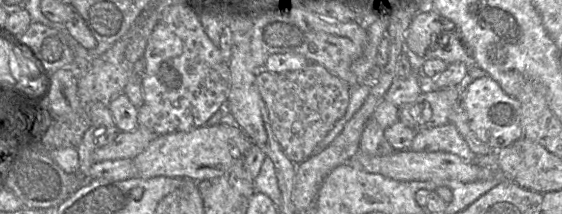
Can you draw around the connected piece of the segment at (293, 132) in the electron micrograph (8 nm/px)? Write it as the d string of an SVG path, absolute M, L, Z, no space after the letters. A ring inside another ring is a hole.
M316 63L283 73L262 69L256 79L273 135L285 155L295 165L313 154L317 145L345 114L351 95L351 87L348 84Z

